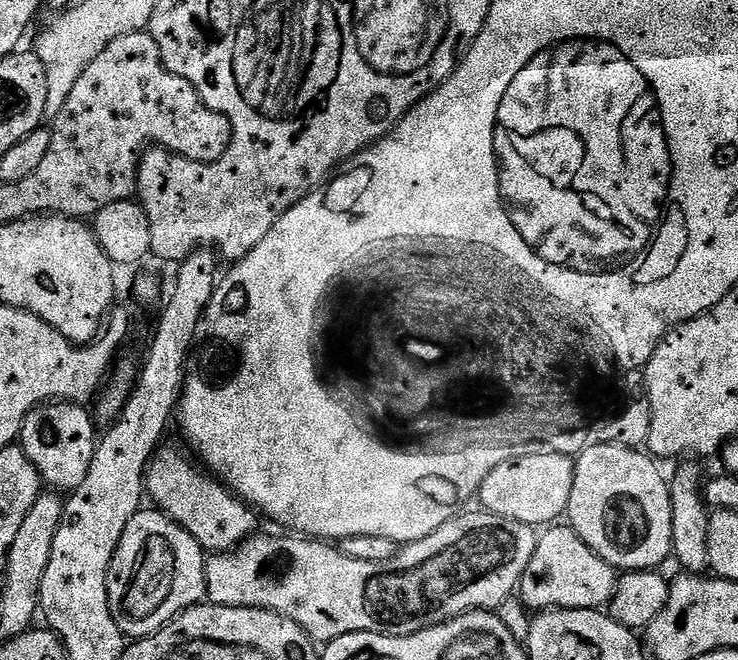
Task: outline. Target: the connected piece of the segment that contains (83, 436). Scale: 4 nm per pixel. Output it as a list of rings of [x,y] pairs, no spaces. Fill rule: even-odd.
[[[49,402],[24,419],[18,441],[24,453],[34,462],[41,481],[60,494],[70,494],[86,479],[98,443],[97,421],[85,405]]]

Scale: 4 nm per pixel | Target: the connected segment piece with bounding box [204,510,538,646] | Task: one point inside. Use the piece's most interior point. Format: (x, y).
(472, 563)

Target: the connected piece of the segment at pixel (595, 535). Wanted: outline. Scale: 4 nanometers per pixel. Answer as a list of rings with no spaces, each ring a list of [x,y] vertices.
[[[595,442],[581,456],[575,457],[574,463],[576,473],[566,520],[578,538],[582,538],[598,558],[621,573],[659,569],[660,563],[672,556],[672,490],[656,465],[659,463],[644,450]]]

